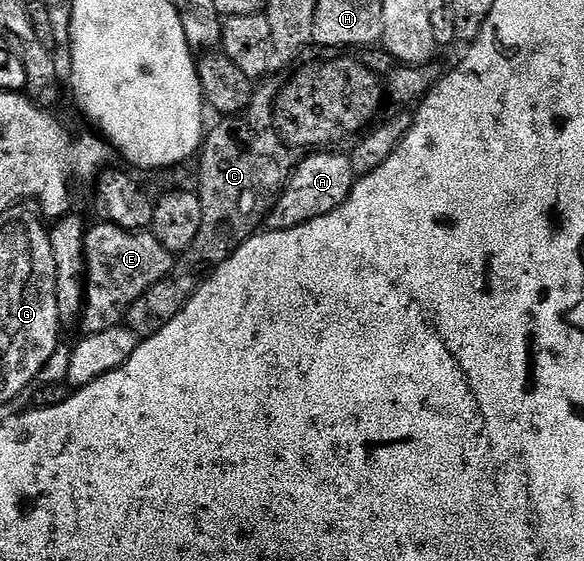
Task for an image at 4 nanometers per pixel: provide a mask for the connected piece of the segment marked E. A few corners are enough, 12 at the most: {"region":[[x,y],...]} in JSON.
{"region":[[148,230],[85,232],[85,335],[122,326],[175,255]]}

